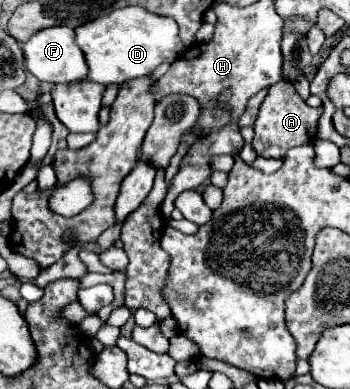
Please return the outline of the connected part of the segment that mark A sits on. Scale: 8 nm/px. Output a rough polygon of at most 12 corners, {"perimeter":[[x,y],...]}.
{"perimeter":[[294,85],[268,89],[254,125],[260,157],[282,159],[316,135],[312,109]]}

